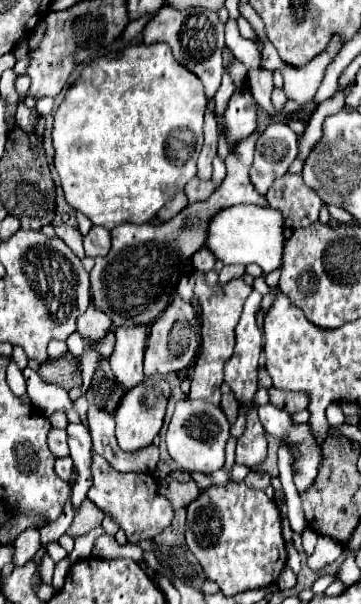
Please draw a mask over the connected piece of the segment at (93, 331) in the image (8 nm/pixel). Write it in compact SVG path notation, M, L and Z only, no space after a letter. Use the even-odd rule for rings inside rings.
M89 306L89 310L79 318L77 322L77 332L85 338L85 342L93 342L103 338L103 334L109 330L111 322L107 314L101 314L101 310L93 310L93 306Z

